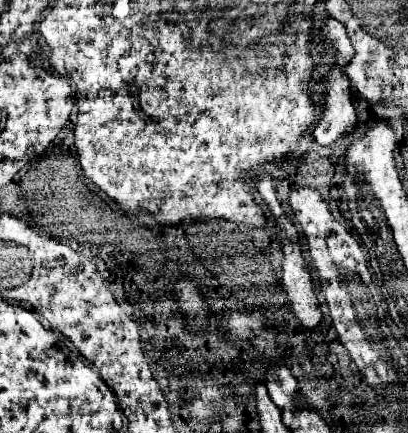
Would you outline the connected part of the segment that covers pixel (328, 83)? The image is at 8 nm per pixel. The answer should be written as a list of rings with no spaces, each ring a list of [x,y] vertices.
[[[333,65],[331,73],[323,81],[325,81],[325,97],[323,97],[325,119],[315,125],[311,135],[317,139],[319,145],[329,147],[337,137],[353,131],[357,117],[355,107],[351,103],[349,79],[339,71],[339,65]]]

